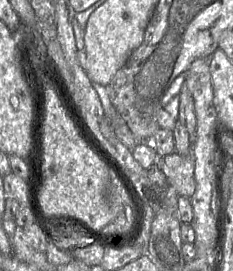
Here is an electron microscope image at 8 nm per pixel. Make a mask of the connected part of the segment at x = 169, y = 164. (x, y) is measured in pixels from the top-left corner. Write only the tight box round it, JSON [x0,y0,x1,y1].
[155,144,195,198]

